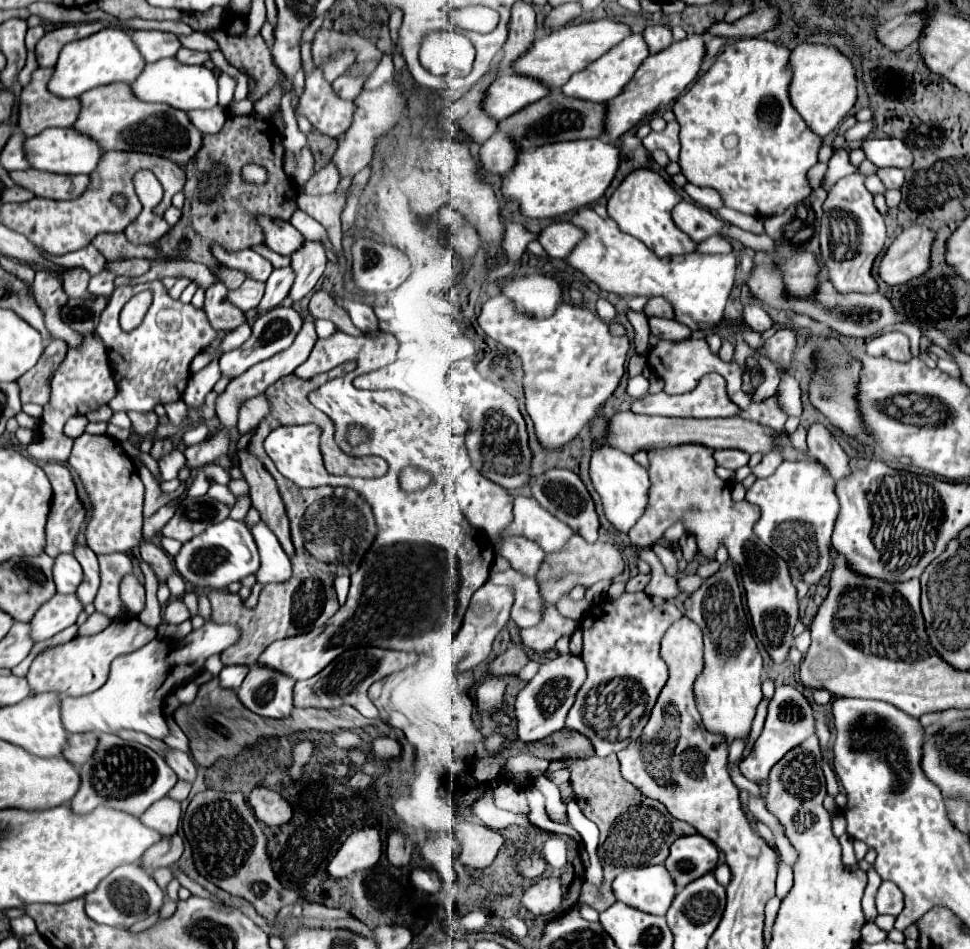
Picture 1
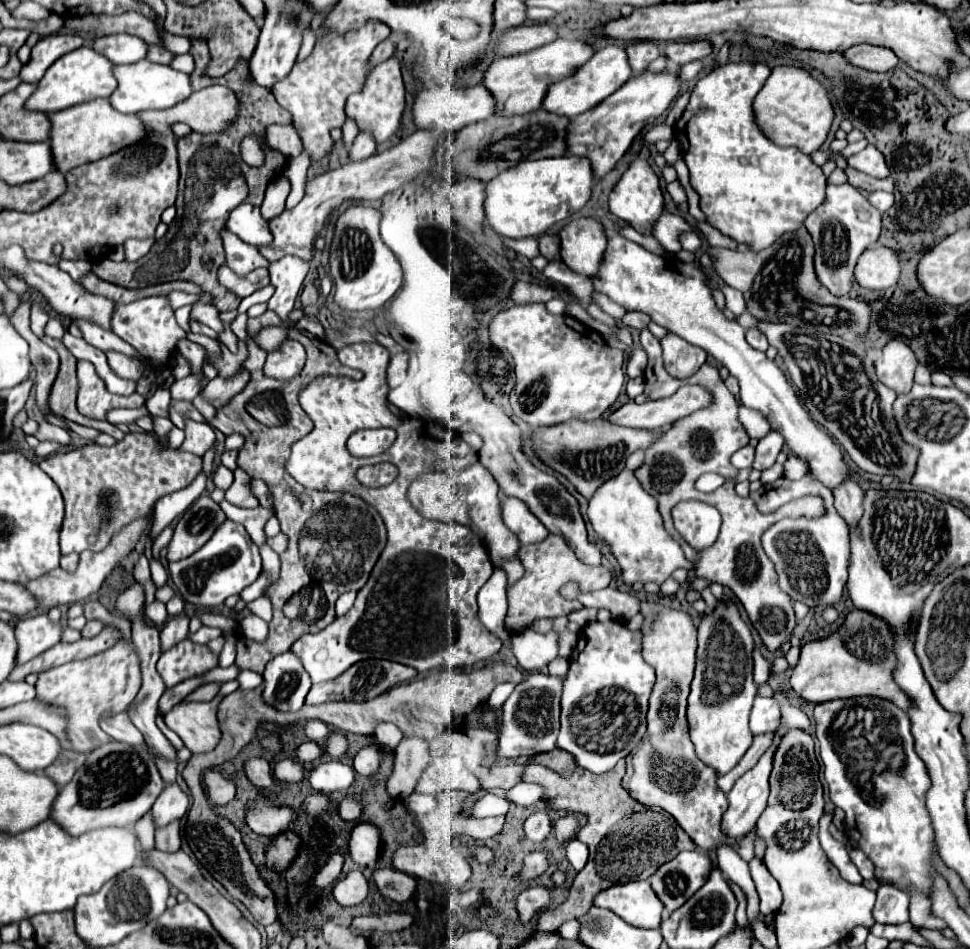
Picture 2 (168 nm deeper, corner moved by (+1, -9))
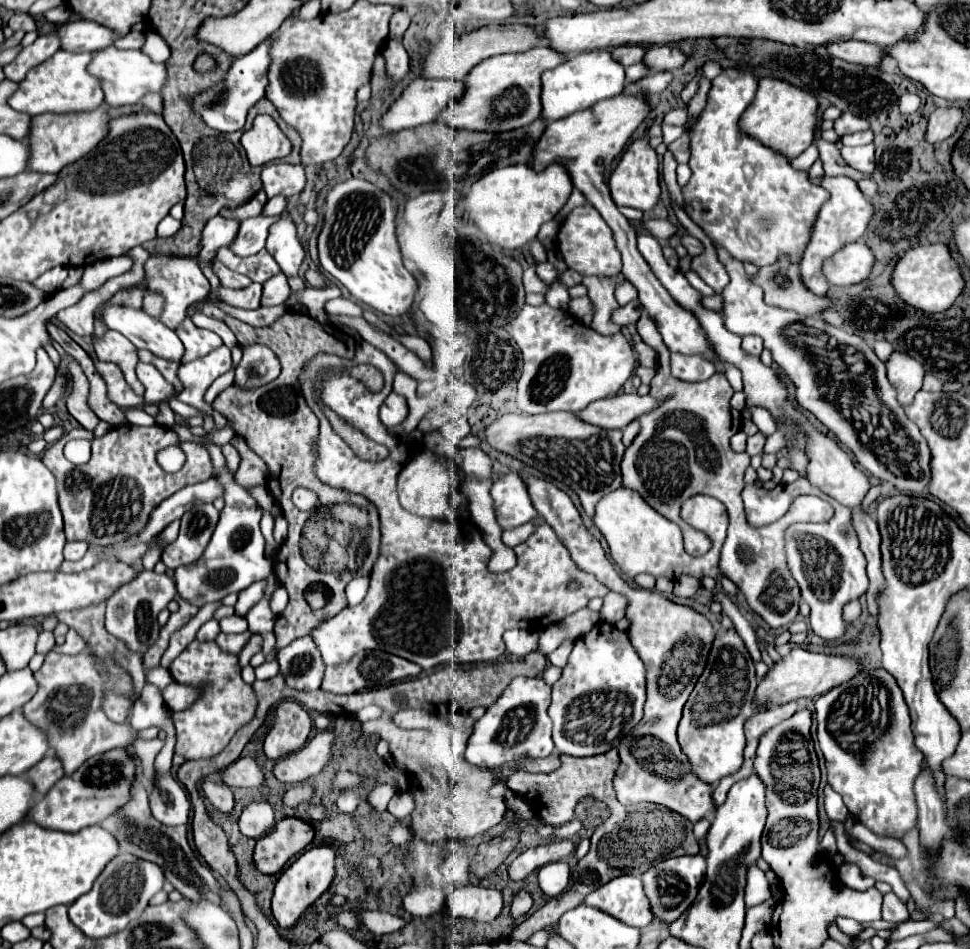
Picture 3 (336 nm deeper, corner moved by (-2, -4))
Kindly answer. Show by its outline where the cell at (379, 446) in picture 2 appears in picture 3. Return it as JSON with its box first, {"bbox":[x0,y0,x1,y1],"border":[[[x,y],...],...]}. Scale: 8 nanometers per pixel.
{"bbox":[380,391,407,427],"border":[[[391,391],[380,408],[380,419],[385,427],[397,427],[407,419],[407,401]]]}

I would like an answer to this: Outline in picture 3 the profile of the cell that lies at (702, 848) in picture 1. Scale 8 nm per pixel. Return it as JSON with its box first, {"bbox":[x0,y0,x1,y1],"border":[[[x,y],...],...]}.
{"bbox":[643,853,705,923],"border":[[[699,853],[697,855],[671,857],[671,859],[657,863],[649,871],[645,871],[643,873],[643,885],[645,885],[645,893],[651,901],[653,913],[665,923],[675,921],[683,911],[689,909],[689,905],[697,897],[697,891],[699,891],[703,877],[705,877],[705,857]]]}

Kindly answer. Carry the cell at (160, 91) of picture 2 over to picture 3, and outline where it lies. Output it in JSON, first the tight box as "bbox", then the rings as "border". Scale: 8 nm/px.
{"bbox":[89,47,167,107],"border":[[[107,47],[105,51],[93,55],[89,73],[101,79],[105,101],[111,107],[125,107],[141,103],[147,93],[161,93],[167,79],[167,65],[151,61],[143,51],[121,51],[115,47]]]}

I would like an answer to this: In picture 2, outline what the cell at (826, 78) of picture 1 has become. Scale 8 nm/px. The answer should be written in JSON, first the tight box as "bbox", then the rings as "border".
{"bbox":[754,66,834,154],"border":[[[778,66],[754,98],[754,118],[758,128],[778,146],[796,146],[804,154],[816,152],[826,140],[834,112],[826,88],[806,70],[794,66]]]}

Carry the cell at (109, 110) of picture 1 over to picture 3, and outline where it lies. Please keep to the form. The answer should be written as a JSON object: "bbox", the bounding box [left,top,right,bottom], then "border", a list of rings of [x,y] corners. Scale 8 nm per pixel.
{"bbox":[29,103,109,173],"border":[[[101,103],[93,111],[81,111],[81,113],[43,113],[33,117],[33,129],[29,135],[29,145],[31,145],[31,159],[29,159],[29,169],[39,171],[39,173],[59,173],[65,165],[75,163],[77,159],[85,157],[105,135],[109,133],[109,105]]]}

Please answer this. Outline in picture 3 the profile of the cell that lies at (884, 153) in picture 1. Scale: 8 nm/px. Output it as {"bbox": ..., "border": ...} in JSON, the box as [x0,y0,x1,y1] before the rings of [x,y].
{"bbox":[841,145,875,173],"border":[[[861,145],[861,147],[841,147],[843,159],[861,173],[875,171],[875,145]]]}

